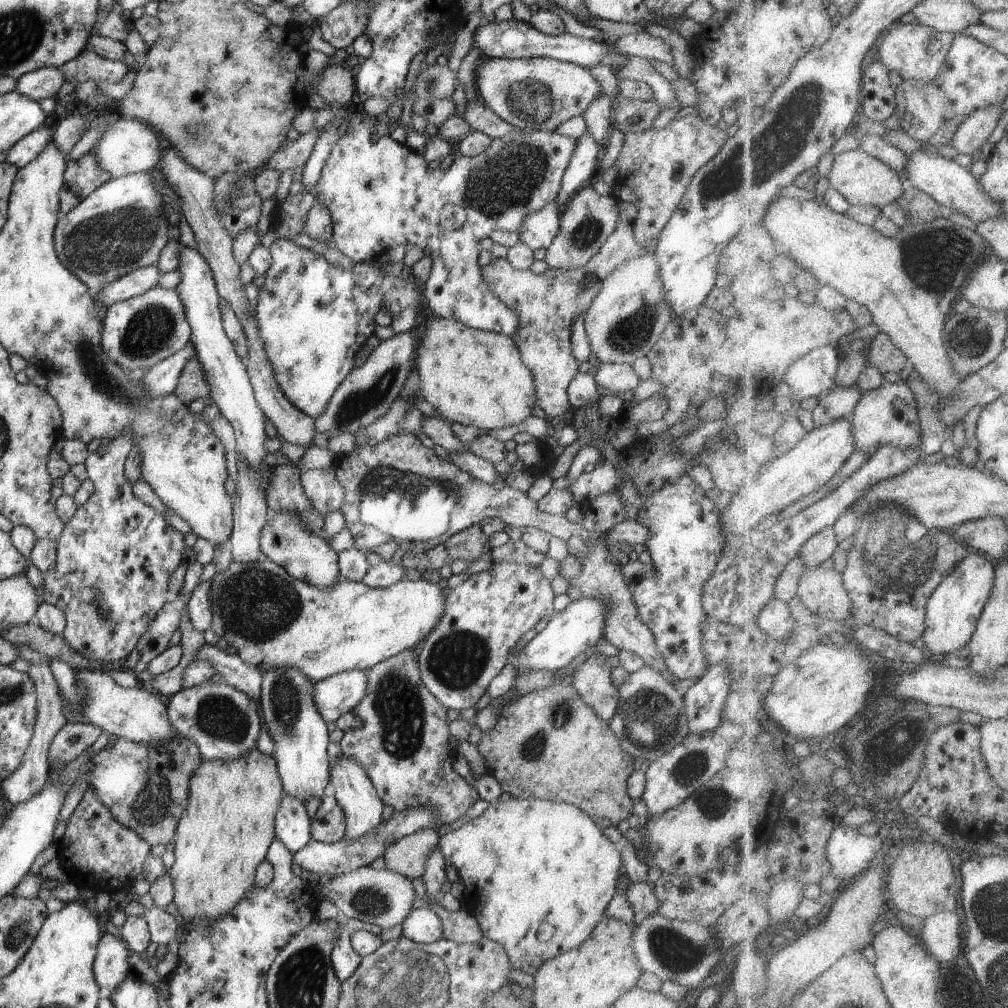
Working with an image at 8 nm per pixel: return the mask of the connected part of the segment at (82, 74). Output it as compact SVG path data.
M85 49L58 70L64 74L66 82L78 85L86 81L106 80L110 83L122 81L128 74L129 67L124 61L101 58L91 49Z

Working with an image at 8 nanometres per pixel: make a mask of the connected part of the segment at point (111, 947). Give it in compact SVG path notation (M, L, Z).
M105 933L101 936L96 950L96 959L93 963L94 982L105 993L110 994L114 992L128 976L132 974L131 966L128 964L128 946L122 939L112 936L112 934Z

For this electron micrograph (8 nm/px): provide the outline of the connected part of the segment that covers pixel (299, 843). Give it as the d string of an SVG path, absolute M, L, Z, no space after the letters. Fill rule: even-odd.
M283 794L275 815L275 840L280 840L290 852L298 852L313 840L311 824L304 802Z

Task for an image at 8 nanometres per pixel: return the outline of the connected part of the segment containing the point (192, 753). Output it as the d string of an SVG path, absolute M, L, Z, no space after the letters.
M176 734L168 742L156 746L136 744L110 735L105 748L92 757L84 779L120 824L134 830L150 847L166 847L176 838L178 822L190 798L190 778L202 762L198 746Z

